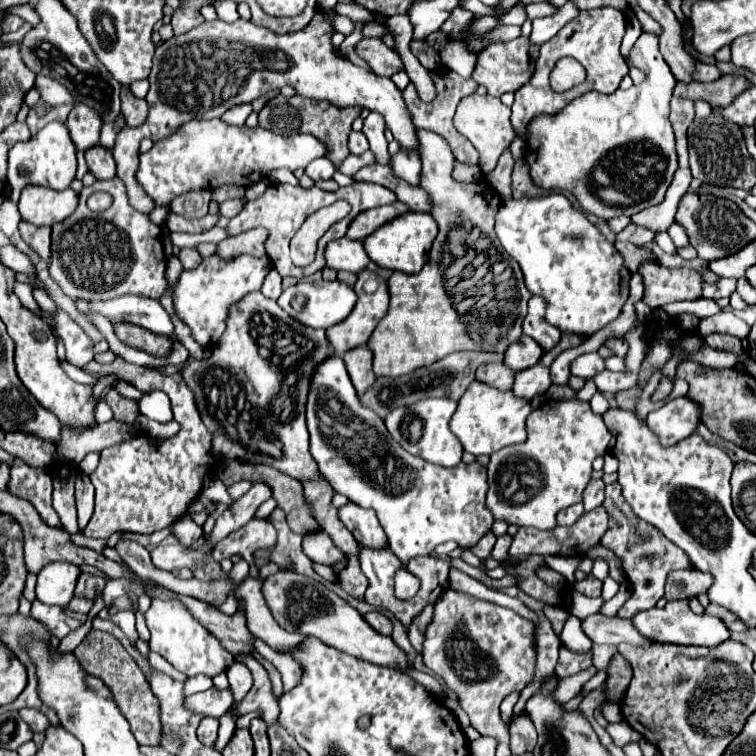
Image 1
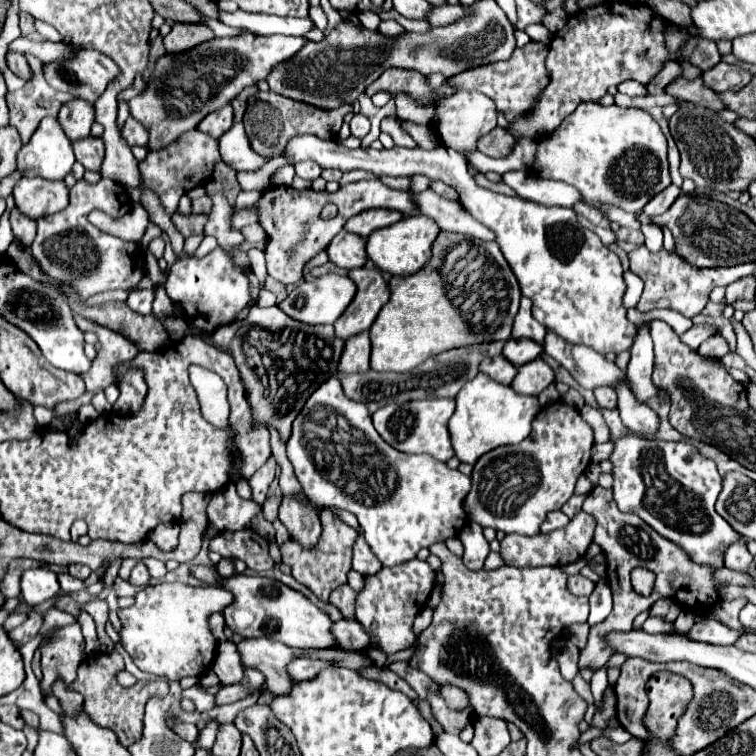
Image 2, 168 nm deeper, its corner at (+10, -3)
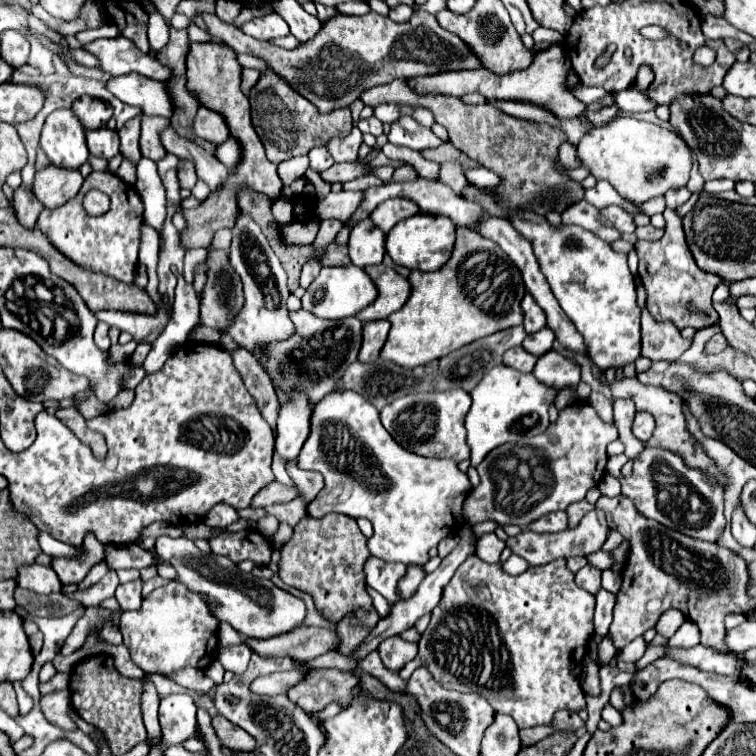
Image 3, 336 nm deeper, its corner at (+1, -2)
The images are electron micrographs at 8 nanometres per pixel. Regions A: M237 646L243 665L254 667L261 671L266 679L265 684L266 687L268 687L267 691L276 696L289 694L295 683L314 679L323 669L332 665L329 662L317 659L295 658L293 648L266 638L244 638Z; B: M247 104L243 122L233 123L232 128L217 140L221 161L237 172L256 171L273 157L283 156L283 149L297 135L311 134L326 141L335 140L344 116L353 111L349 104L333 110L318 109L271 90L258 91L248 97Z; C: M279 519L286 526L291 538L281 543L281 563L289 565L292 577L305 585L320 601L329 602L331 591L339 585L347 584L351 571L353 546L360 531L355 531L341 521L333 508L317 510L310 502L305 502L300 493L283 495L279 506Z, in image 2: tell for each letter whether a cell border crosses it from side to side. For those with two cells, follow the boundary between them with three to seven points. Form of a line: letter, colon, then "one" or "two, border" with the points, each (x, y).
A: two, border (295, 658), (287, 665), (287, 668), (289, 675), (296, 682)
B: two, border (243, 122), (244, 132), (249, 144), (266, 161)
C: two, border (318, 511), (321, 530), (317, 542), (312, 547), (304, 547), (294, 538), (291, 538)

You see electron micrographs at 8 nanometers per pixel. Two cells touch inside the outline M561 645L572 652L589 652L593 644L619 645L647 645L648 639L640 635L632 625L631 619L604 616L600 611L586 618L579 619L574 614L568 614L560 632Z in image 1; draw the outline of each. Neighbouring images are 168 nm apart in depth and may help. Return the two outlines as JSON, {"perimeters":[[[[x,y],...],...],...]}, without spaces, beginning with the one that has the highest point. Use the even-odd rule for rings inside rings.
{"perimeters":[[[[600,611],[581,619],[583,634],[598,645],[619,645],[628,643],[632,645],[647,645],[648,639],[640,635],[632,625],[631,619],[604,616]]],[[[571,613],[568,614],[568,618],[566,618],[566,622],[564,622],[559,640],[561,641],[561,645],[566,646],[566,648],[572,650],[572,652],[589,652],[593,646],[591,640],[586,637],[586,634],[583,634],[581,619]]]]}

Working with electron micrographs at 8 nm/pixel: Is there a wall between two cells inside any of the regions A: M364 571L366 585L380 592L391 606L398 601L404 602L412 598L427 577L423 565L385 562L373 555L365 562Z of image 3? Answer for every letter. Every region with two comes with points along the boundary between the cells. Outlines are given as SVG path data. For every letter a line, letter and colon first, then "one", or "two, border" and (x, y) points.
A: two, border (406, 565), (404, 574), (397, 581), (396, 592), (398, 600)

